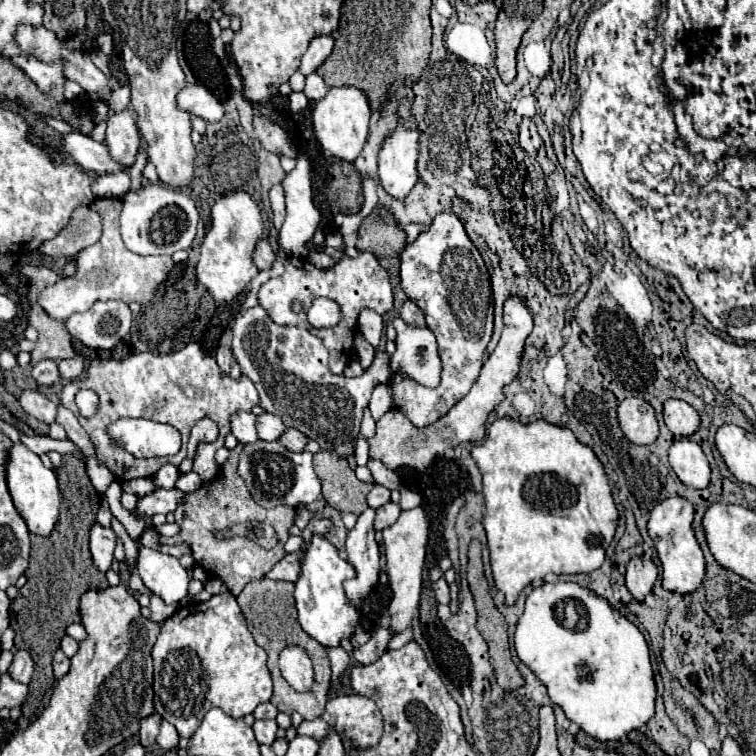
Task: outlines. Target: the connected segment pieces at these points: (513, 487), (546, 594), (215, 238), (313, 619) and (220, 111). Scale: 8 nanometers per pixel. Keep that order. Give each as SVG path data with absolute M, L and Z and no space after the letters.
M497 418L491 426L489 426L489 434L487 438L477 444L473 450L471 450L471 456L475 458L481 474L483 474L483 494L485 494L485 532L487 532L487 542L489 542L489 554L491 554L491 572L493 572L493 578L495 578L495 586L505 592L505 604L511 606L515 604L517 596L521 594L521 590L525 586L529 586L535 578L543 578L545 574L553 572L553 574L579 574L579 572L593 572L597 570L603 562L605 562L605 550L611 546L613 542L613 536L615 536L615 530L617 530L617 522L619 522L619 510L617 510L617 504L613 500L613 494L611 494L611 486L609 486L609 480L607 480L607 474L605 474L605 468L603 464L599 462L599 458L595 456L593 448L579 442L575 438L575 434L565 428L565 426L557 426L557 424L551 424L543 418L539 420L533 420L533 422L519 422L519 420L513 420L513 418Z
M569 582L543 584L533 588L525 602L525 612L515 630L515 652L535 676L547 686L551 702L563 708L567 718L581 726L589 736L605 742L619 740L631 730L647 724L655 714L657 686L649 660L649 646L641 630L625 616L615 612L609 602L587 588Z
M235 190L215 200L211 206L211 228L207 230L197 262L197 280L213 294L219 304L231 302L259 274L253 252L265 230L259 202L247 190Z
M321 536L305 544L305 552L307 554L301 564L301 578L295 582L295 604L299 612L299 624L319 644L327 648L337 648L341 646L341 640L351 638L355 634L355 626L361 622L359 608L349 602L343 590L343 582L347 578L355 578L355 570L347 560L339 556L337 548Z
M193 84L181 90L181 94L177 96L177 104L207 122L217 122L225 114L223 102L201 84Z

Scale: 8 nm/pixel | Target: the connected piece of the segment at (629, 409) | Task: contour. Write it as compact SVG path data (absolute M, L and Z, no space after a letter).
M625 398L617 408L617 416L623 434L633 444L653 444L657 440L657 416L645 398Z

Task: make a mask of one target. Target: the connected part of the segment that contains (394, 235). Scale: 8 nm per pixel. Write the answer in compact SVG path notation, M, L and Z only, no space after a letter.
M377 206L359 226L357 250L371 252L375 256L399 256L405 248L405 232L395 222L393 214L385 206Z

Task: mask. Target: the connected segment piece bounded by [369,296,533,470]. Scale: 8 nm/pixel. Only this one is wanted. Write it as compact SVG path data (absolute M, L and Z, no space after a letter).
M509 296L505 300L505 312L503 312L503 334L497 344L497 348L489 354L487 362L483 364L479 380L473 384L469 394L459 400L443 418L437 422L417 428L411 424L411 420L397 408L389 410L379 422L377 422L377 434L369 438L369 456L381 460L387 468L397 470L401 466L409 466L415 470L425 470L439 454L443 454L447 448L455 448L461 442L481 442L485 438L485 422L489 412L497 404L503 402L503 386L509 384L517 372L521 370L521 356L525 348L525 338L533 330L533 314L523 296Z

